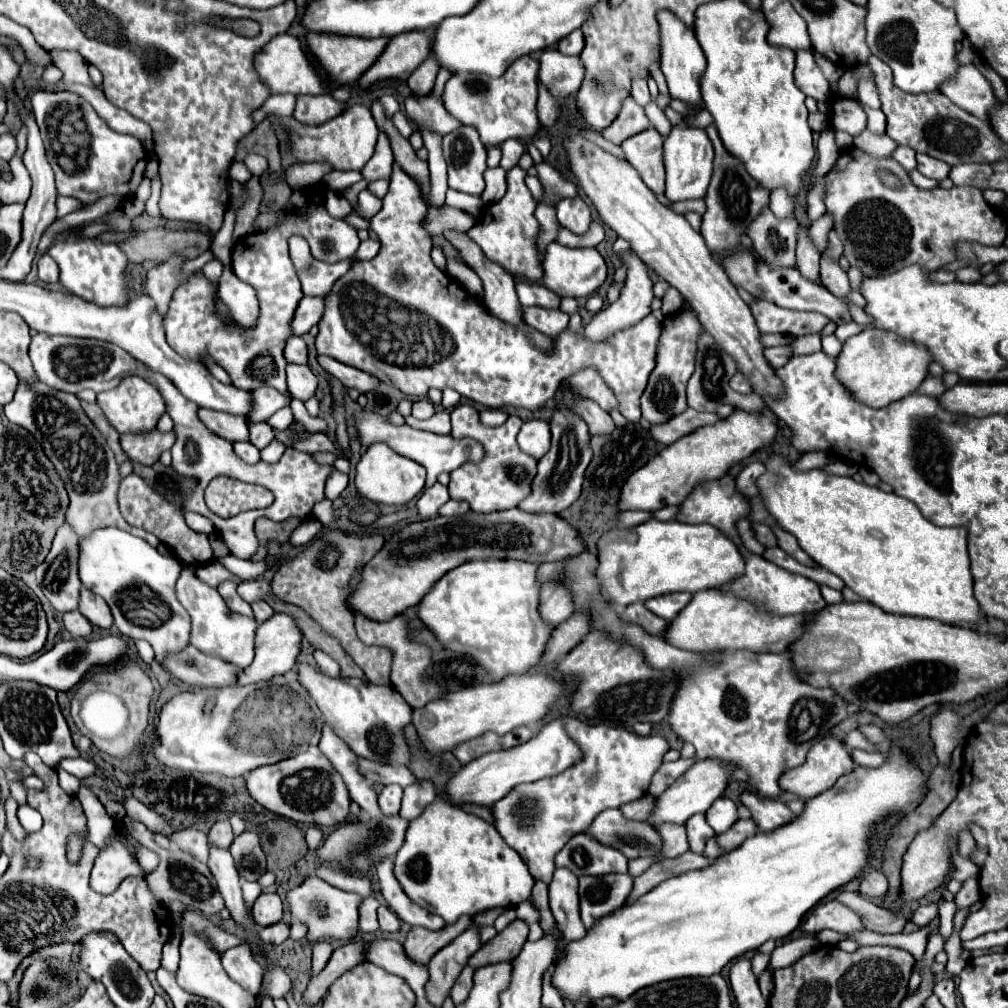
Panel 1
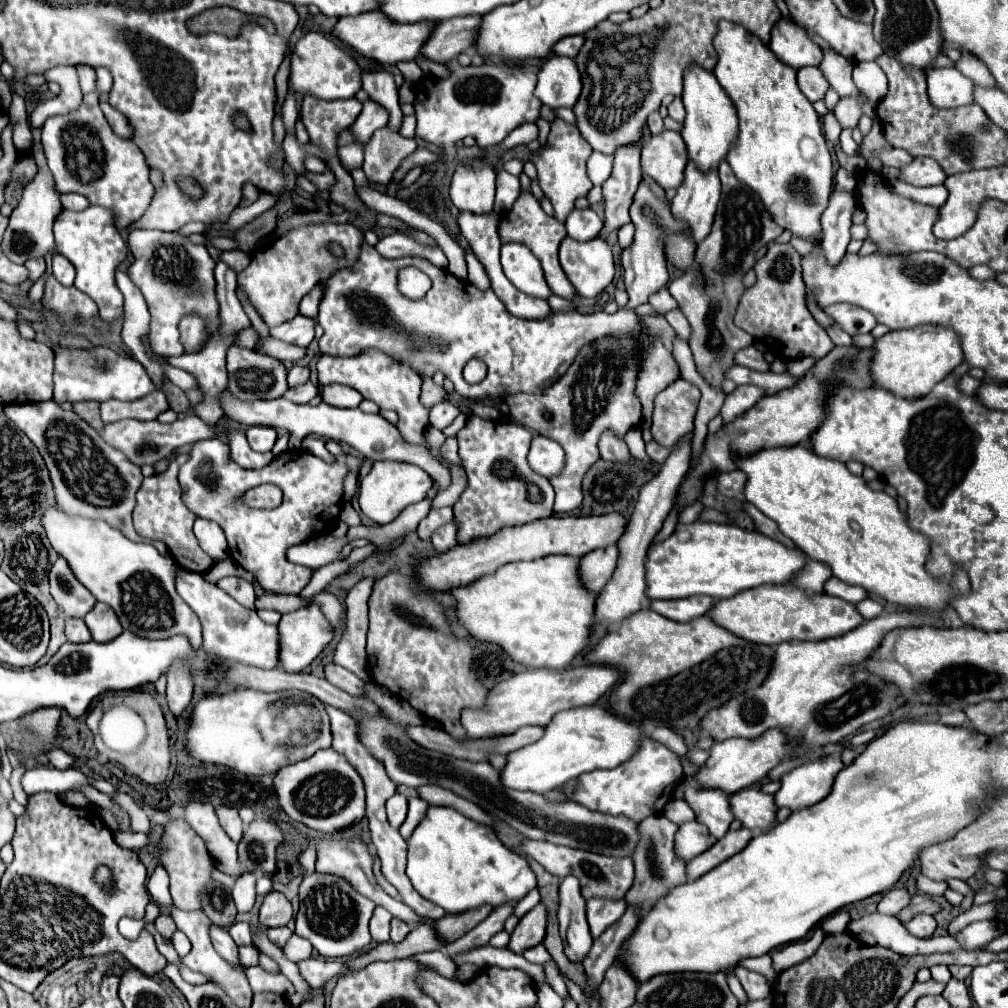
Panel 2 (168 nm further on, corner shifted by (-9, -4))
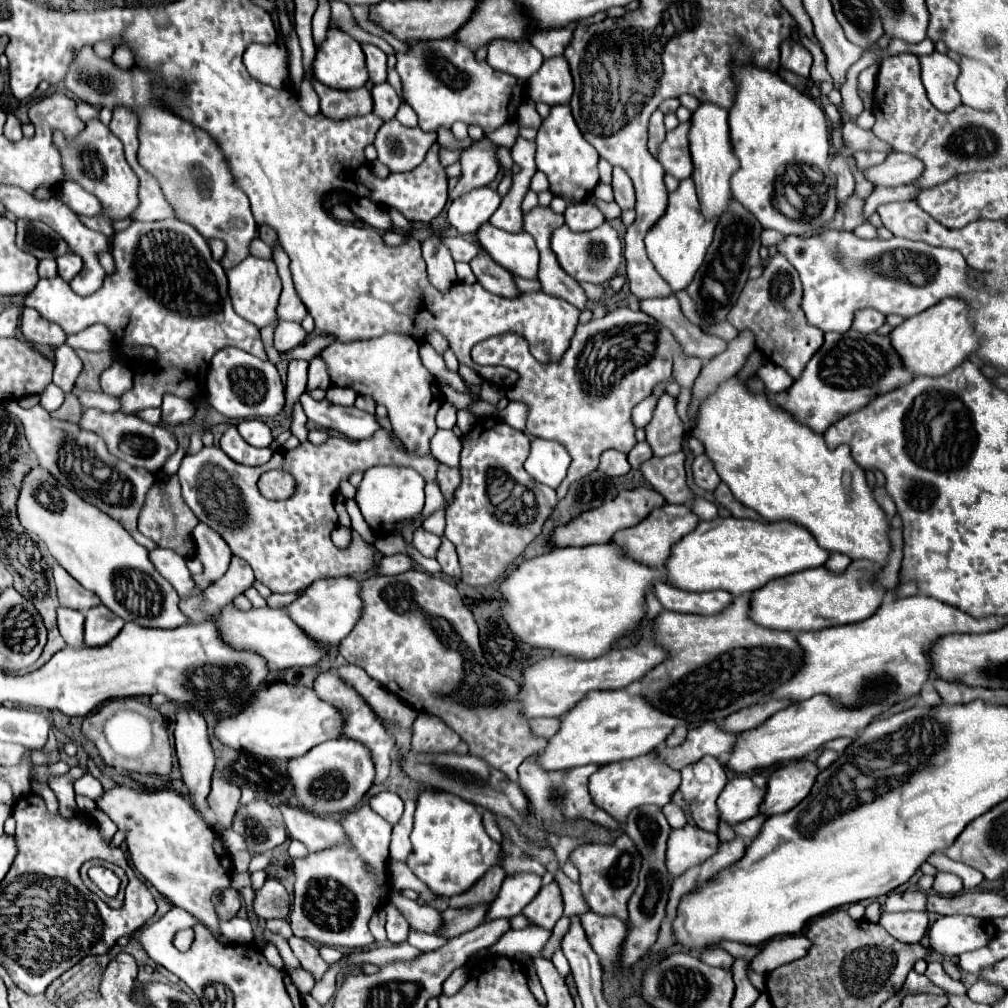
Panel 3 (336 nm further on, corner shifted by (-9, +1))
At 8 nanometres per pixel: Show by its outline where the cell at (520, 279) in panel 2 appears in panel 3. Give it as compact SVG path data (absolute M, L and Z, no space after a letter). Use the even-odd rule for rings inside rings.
M483 223L477 237L489 255L507 271L523 279L537 279L539 251L529 233L509 233L493 227L491 223Z

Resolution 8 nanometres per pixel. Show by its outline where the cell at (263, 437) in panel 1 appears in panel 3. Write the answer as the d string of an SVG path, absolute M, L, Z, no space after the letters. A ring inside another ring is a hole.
M247 419L247 421L241 421L237 425L241 437L251 443L253 447L269 447L273 443L273 435L271 435L271 429L265 421L261 419Z

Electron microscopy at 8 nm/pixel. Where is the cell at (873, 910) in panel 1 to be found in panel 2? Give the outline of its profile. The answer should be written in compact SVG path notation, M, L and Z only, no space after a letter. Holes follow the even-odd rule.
M917 894L917 896L913 896L911 898L911 904L909 904L909 908L905 908L905 912L901 912L897 918L901 920L901 922L905 922L905 920L911 920L913 916L917 916L917 914L937 914L941 910L941 906L939 906L939 902L935 902L933 898L929 898L929 896L925 896L925 894Z

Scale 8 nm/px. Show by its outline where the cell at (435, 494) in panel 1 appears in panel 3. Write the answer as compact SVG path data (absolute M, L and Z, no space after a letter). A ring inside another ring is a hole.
M419 527L419 529L415 529L415 533L413 533L413 545L415 545L415 549L417 549L421 555L425 555L425 557L435 557L435 551L439 549L441 539L439 539L437 535L425 531L423 527Z

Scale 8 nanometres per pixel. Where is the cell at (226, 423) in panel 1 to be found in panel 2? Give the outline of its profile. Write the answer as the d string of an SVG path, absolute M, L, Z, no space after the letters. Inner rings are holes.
M185 416L183 420L175 420L171 424L161 424L157 420L151 422L141 422L141 420L119 420L113 424L105 424L103 430L99 432L101 438L121 450L133 464L137 466L153 466L155 462L163 460L165 456L171 456L171 452L179 446L185 446L189 442L197 442L197 440L211 439L215 436L215 428L217 426L209 426L205 424L199 416Z

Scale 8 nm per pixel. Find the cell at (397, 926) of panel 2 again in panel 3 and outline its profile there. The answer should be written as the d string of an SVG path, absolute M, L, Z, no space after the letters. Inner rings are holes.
M387 905L387 939L389 943L403 943L407 941L409 935L409 923L405 921L405 917L401 917L401 913Z

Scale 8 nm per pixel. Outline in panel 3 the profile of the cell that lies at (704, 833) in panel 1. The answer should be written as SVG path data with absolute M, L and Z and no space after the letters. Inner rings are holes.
M685 825L683 829L673 829L667 841L667 867L673 879L709 859L717 851L717 845L719 837L699 827Z

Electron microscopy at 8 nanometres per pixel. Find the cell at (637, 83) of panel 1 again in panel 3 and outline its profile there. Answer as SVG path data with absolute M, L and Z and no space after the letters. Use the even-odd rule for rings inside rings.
M655 111L649 119L649 151L655 155L659 143L665 139L665 125L663 125L663 113Z

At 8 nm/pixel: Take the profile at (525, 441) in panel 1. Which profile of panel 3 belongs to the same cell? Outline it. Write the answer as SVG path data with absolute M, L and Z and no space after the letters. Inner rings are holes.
M533 439L531 453L525 461L525 469L537 483L545 483L555 489L565 479L569 463L571 457L565 451L565 447L561 447L561 443Z

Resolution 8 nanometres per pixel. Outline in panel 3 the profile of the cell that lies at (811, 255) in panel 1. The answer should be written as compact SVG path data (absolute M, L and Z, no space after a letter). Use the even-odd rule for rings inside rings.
M731 63L731 77L735 83L735 101L729 109L729 129L735 155L739 157L739 169L731 179L733 197L739 199L765 229L799 235L821 227L837 211L835 179L829 169L825 113L807 93L801 93L767 69ZM777 175L799 175L801 219L791 219L773 205Z

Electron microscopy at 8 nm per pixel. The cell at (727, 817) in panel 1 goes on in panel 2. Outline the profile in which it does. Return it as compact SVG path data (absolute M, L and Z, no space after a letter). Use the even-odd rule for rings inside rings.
M695 774L683 780L683 800L693 808L695 820L707 826L709 834L717 840L723 838L733 822L729 796L719 788L695 788Z

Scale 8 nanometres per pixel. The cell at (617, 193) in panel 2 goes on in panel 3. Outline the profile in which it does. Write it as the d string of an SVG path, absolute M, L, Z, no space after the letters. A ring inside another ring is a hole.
M621 167L613 169L613 183L611 185L613 185L613 193L615 193L615 203L621 207L621 211L633 209L635 207L633 183L631 183L629 175Z

